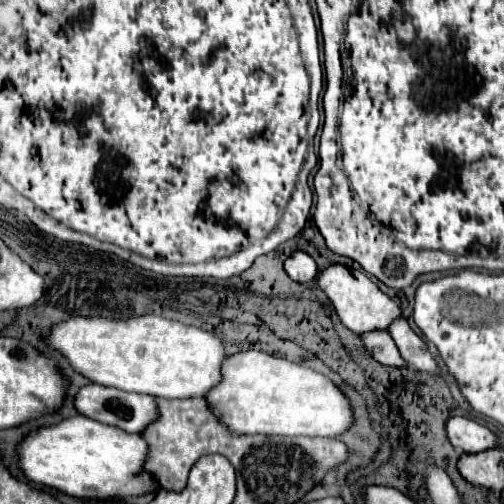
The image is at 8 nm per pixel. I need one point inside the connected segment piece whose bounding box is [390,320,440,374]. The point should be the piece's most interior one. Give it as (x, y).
(414, 349)

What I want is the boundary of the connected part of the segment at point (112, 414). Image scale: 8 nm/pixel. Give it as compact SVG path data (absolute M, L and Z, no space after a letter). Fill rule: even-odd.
M88 384L84 386L76 400L74 400L78 412L82 412L84 416L98 420L102 424L110 424L116 428L122 428L126 432L144 432L144 428L148 428L152 422L158 420L160 412L158 412L158 404L156 404L156 396L148 396L148 394L136 394L136 392L124 392L118 388L108 388L108 386L100 386L100 384Z

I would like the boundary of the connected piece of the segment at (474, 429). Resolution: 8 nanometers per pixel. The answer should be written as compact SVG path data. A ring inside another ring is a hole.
M464 416L450 418L446 424L446 432L454 448L464 454L476 454L500 446L498 436L490 428L486 428L484 424L472 418L464 418Z

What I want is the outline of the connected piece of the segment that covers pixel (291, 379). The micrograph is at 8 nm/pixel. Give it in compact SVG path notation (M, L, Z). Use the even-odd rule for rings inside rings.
M266 352L234 354L224 364L224 384L212 388L208 408L232 428L232 432L250 432L266 436L322 436L338 438L354 424L354 408L344 392L324 374L276 358Z

